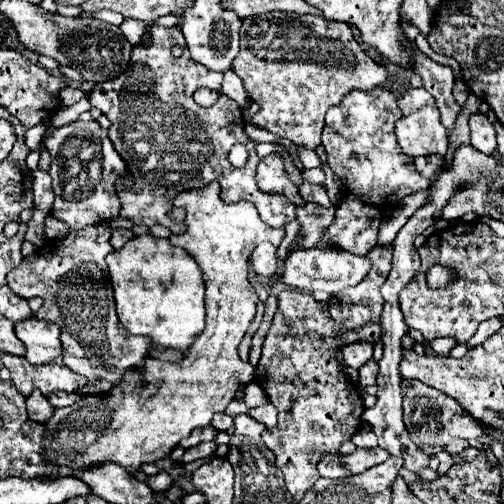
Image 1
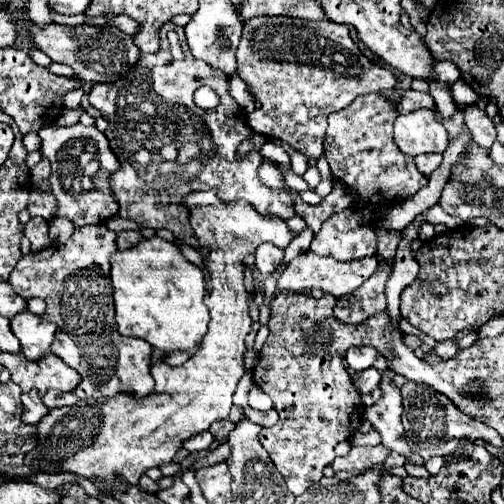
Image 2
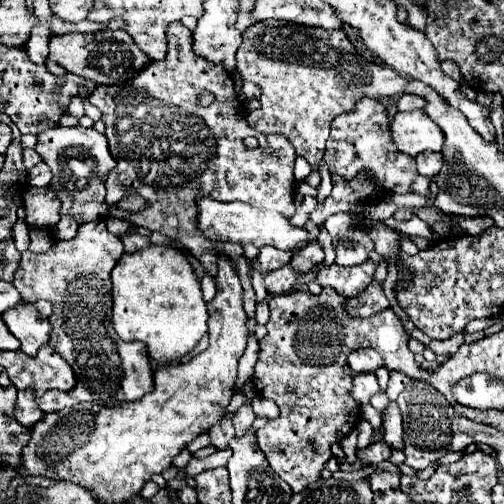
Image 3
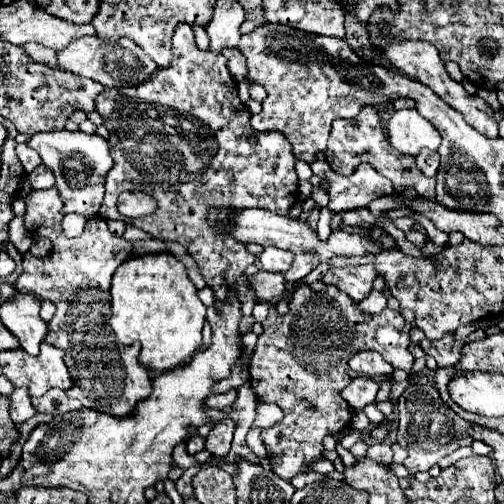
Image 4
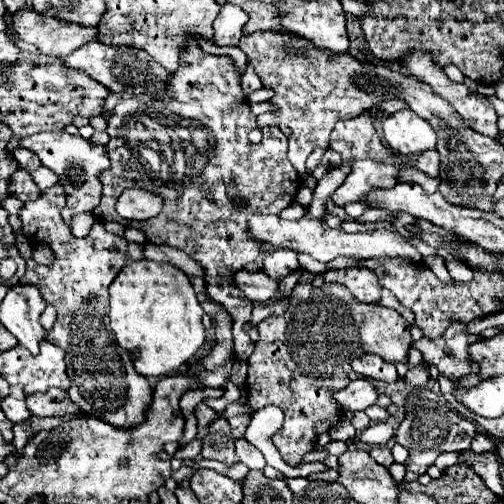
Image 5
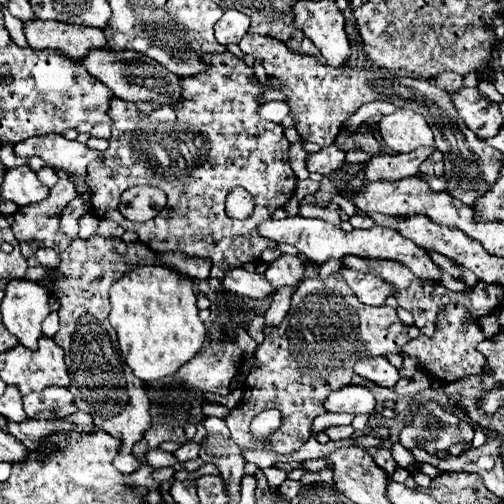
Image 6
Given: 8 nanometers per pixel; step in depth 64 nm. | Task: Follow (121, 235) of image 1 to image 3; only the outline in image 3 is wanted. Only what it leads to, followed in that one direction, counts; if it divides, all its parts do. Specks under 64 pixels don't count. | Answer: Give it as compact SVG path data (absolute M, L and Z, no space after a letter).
M128 232L128 234L122 236L122 242L124 242L124 246L126 246L126 252L134 252L136 248L138 248L138 250L140 250L140 248L146 248L150 240L148 240L146 236L138 234L138 232Z

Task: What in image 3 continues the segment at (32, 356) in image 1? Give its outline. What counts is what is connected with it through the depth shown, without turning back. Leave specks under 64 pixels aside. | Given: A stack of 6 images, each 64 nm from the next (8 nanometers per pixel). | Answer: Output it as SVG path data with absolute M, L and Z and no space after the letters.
M20 302L16 308L2 312L2 320L8 330L20 340L20 350L28 356L36 356L38 348L50 338L50 322L36 312L36 306L30 302Z

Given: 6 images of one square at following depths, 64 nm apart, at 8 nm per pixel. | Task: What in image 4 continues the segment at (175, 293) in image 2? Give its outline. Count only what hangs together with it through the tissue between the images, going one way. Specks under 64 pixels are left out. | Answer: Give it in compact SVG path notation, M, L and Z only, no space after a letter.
M166 252L146 254L146 256L136 254L126 262L122 262L112 278L110 296L112 296L110 326L124 346L130 346L134 342L142 344L140 364L146 370L156 370L156 372L174 370L180 364L188 362L194 356L194 352L202 346L202 324L206 320L206 306L200 302L198 290L186 276L184 264L176 260L172 254L166 254Z

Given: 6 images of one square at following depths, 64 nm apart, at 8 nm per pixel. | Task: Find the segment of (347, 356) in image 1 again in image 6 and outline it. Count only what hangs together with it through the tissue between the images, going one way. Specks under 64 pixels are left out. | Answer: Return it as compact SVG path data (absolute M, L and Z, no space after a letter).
M384 356L358 360L356 366L354 366L354 372L358 376L370 380L376 386L382 386L382 388L392 388L400 380L398 370Z

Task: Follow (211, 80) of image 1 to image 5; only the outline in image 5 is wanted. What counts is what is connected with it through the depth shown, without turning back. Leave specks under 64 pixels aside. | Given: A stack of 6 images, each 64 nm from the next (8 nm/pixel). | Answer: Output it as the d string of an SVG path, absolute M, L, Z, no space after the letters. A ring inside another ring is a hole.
M188 44L182 54L182 66L172 74L164 96L156 98L152 94L144 96L128 96L128 94L110 94L104 102L104 116L108 122L108 170L100 172L102 182L102 198L100 206L96 206L94 214L98 220L114 220L126 228L138 228L146 234L146 242L166 244L178 250L184 250L188 256L198 260L204 270L204 282L216 284L216 288L226 288L226 294L236 294L236 298L244 292L232 284L230 274L242 270L248 262L256 260L260 254L260 242L248 236L248 216L260 214L278 214L288 208L296 200L296 192L300 188L300 176L292 168L286 158L288 138L280 132L278 126L270 126L262 130L262 142L252 144L248 140L248 132L256 128L256 118L250 110L250 102L242 92L242 72L236 68L230 56L214 56L198 48L196 44ZM126 188L146 188L164 198L164 208L158 216L134 222L120 218L116 212L116 200ZM236 196L242 196L248 206L244 210L234 206Z

